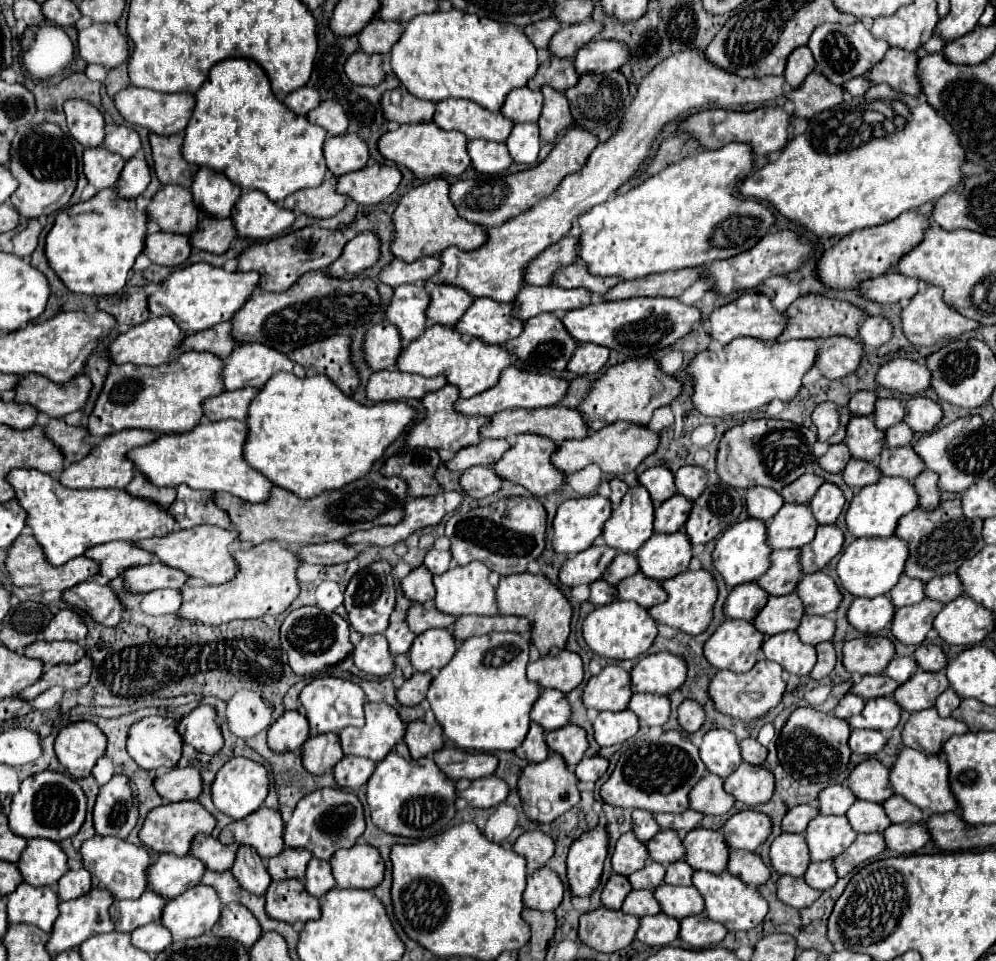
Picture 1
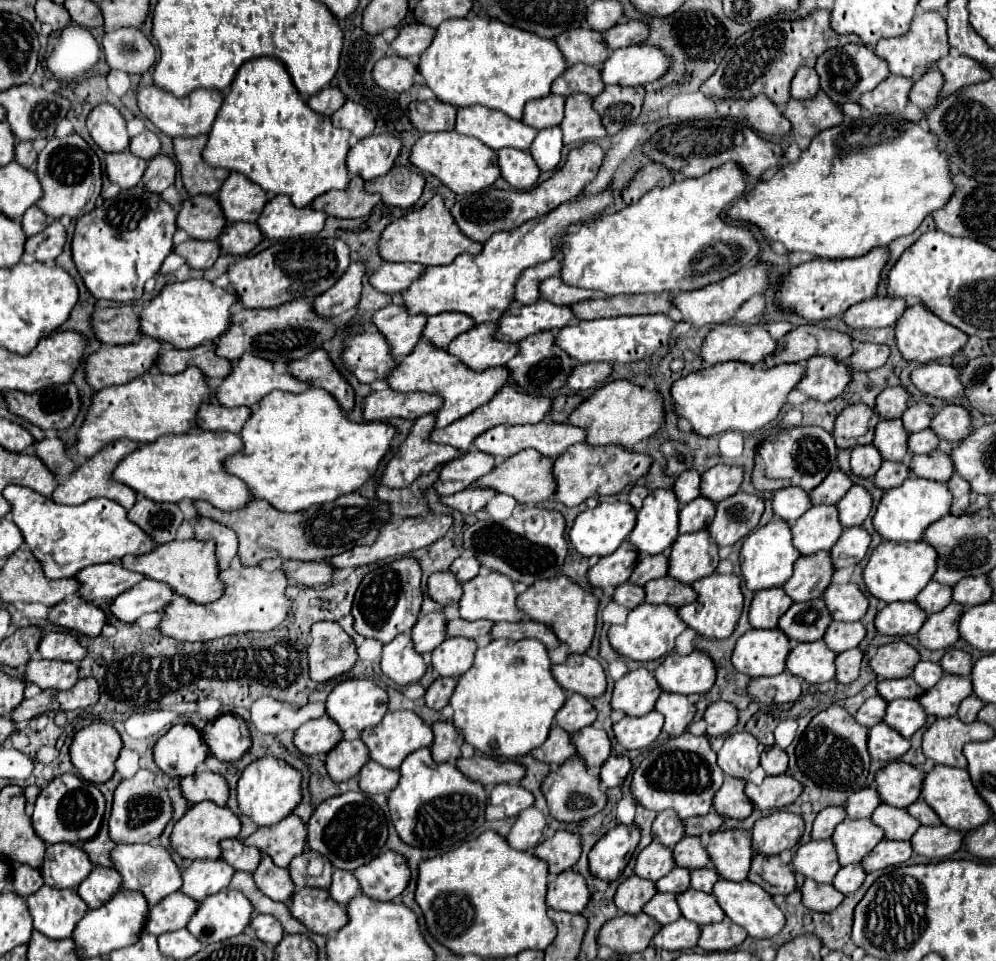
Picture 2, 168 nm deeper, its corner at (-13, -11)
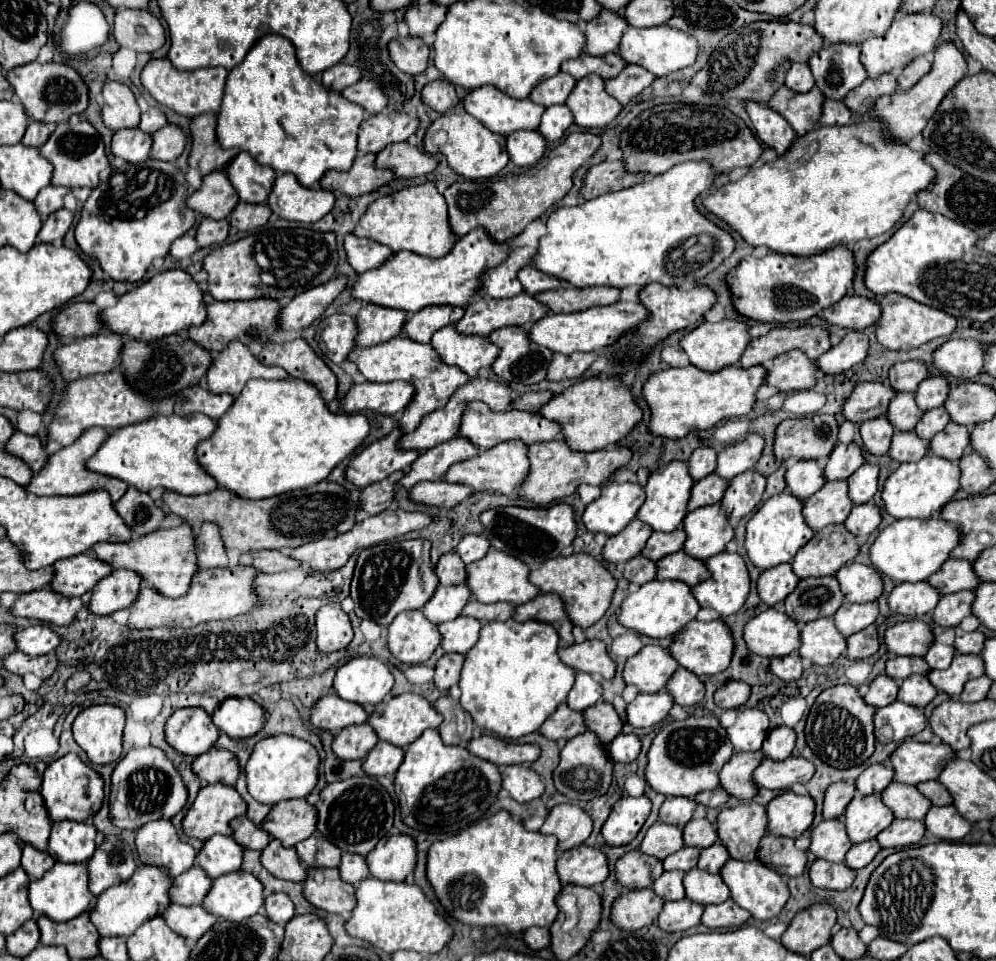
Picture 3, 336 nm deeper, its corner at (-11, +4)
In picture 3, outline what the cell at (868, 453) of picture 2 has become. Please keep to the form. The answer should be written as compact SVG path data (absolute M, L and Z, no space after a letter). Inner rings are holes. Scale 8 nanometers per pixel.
M878 416L872 420L862 422L860 434L864 440L864 448L870 450L872 454L886 454L890 450L890 440L894 434L894 426L886 416Z

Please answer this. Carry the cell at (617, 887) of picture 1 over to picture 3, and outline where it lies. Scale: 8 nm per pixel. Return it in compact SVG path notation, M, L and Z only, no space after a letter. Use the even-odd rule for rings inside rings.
M640 850L626 852L618 862L616 862L616 878L618 882L628 888L646 888L652 886L654 880L662 874L662 860L648 856Z

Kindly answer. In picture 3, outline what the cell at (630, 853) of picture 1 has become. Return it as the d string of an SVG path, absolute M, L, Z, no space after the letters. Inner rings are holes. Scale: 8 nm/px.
M656 822L654 826L648 828L640 850L664 860L666 856L678 852L682 846L684 846L682 828L674 824L666 824L666 822Z

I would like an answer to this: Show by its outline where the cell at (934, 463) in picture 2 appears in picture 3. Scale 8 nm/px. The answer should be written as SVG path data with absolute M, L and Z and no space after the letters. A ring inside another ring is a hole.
M950 422L942 432L930 440L930 452L948 460L958 460L970 446L970 432L966 426Z

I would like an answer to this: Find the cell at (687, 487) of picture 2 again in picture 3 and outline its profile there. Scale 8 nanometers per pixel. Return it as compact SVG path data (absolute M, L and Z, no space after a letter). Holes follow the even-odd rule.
M704 446L704 448L696 448L692 458L688 460L690 466L690 474L694 480L702 480L704 476L712 474L716 468L716 458L718 452L712 446Z

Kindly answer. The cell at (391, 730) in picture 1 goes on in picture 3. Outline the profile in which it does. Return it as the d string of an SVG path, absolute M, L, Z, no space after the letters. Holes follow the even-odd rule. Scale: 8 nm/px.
M420 694L394 696L390 702L380 702L368 718L380 740L406 748L424 730L438 728L442 716Z

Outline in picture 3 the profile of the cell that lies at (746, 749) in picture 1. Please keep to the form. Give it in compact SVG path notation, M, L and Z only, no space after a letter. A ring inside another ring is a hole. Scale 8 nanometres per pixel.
M788 726L774 728L764 740L762 752L772 760L786 760L796 746L796 732Z

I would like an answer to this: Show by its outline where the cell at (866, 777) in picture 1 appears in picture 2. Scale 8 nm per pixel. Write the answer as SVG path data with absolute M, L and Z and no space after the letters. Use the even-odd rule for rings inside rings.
M892 761L876 773L878 795L882 803L898 809L906 809L920 797L922 779L924 773L920 773L912 765L902 761Z

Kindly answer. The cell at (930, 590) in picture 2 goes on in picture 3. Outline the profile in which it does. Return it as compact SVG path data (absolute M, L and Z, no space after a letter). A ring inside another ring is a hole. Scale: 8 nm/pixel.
M950 558L934 576L930 576L930 584L938 588L942 594L952 594L960 590L974 590L980 584L980 578L974 576L974 568L970 560L956 560Z

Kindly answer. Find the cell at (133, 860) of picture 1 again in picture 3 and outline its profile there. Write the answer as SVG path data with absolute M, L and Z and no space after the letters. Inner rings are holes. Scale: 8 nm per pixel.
M154 820L138 828L136 852L142 862L146 854L146 864L166 866L172 878L192 868L196 858L196 850L188 842L180 840L170 820Z

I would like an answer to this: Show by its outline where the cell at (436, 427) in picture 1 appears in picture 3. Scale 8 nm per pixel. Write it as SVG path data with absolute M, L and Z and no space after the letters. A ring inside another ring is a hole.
M396 428L388 438L374 440L370 446L360 450L346 466L346 480L358 488L366 488L378 480L384 480L392 470L408 470L408 460L416 460L414 450L396 450L396 442L402 432Z

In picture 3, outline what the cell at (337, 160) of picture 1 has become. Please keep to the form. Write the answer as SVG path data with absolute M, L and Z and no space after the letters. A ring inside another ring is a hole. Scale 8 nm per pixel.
M400 112L368 116L358 132L358 154L378 154L392 142L404 142L418 130L418 118Z

